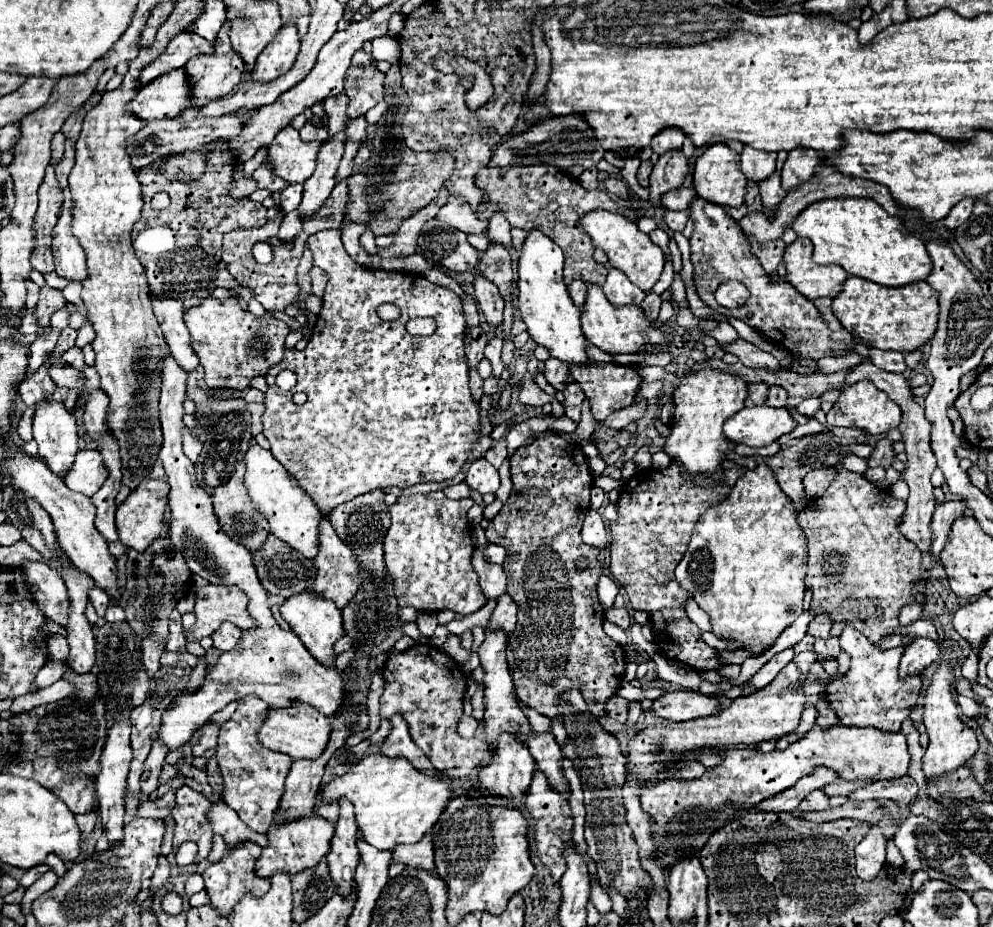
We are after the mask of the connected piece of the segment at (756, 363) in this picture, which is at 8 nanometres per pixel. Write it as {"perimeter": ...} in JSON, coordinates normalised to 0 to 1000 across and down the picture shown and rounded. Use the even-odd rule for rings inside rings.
{"perimeter":[[[742,366],[738,370],[726,370],[724,372],[730,381],[738,381],[744,385],[744,389],[750,394],[750,396],[758,396],[758,398],[784,398],[784,389],[776,383],[776,381],[770,381],[766,379],[764,374],[756,372],[754,368],[748,368],[748,366]]]}

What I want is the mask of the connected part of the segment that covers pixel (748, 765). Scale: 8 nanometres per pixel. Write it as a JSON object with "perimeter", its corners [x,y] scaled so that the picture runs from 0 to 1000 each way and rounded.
{"perimeter":[[[823,782],[803,802],[791,810],[764,812],[760,806],[732,808],[724,812],[728,823],[710,830],[708,838],[698,843],[662,843],[646,851],[646,873],[660,886],[658,894],[658,924],[668,937],[678,935],[690,924],[702,924],[710,914],[712,901],[730,892],[740,881],[762,871],[776,858],[799,849],[807,838],[819,834],[823,827],[839,830],[851,843],[889,843],[903,840],[915,832],[915,810],[909,791],[885,789],[879,784],[839,784],[825,786]]]}

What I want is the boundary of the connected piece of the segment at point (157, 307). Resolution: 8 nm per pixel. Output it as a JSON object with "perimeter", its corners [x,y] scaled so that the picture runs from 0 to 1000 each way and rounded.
{"perimeter":[[[154,316],[150,320],[154,325],[154,338],[164,355],[166,368],[168,368],[176,389],[186,400],[196,398],[200,394],[200,389],[198,389],[198,383],[194,381],[194,376],[190,374],[192,366],[190,366],[190,357],[188,357],[186,346],[184,346],[186,331],[178,323],[160,323]]]}

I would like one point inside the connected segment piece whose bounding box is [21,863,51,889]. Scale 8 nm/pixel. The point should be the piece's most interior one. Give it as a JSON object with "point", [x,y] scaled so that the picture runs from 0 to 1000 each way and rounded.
{"point":[34,942]}

